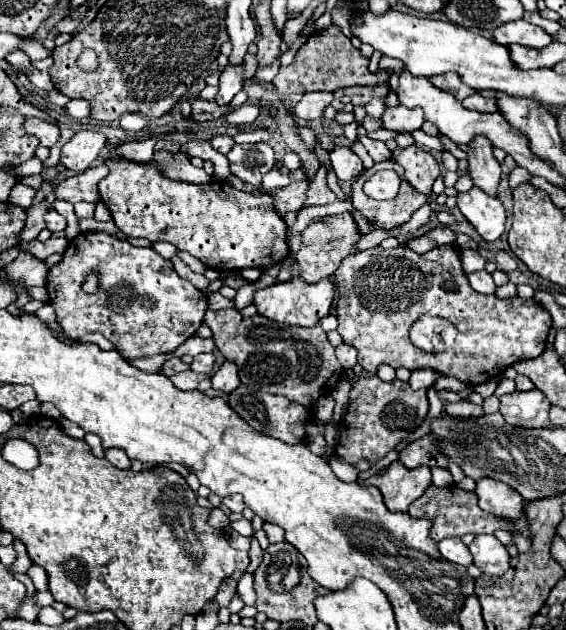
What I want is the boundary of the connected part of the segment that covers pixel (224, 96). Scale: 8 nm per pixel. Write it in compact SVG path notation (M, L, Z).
M227 66L221 74L221 82L219 82L219 94L215 98L215 102L219 106L225 106L233 100L233 96L243 90L243 82L241 82L241 76L243 76L243 66Z

